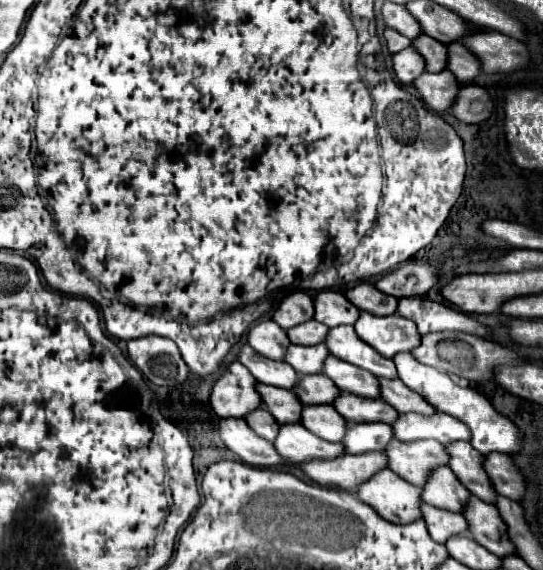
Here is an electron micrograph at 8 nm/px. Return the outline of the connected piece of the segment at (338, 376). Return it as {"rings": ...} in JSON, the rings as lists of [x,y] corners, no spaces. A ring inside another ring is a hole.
{"rings":[[[333,355],[327,357],[323,373],[327,373],[329,379],[333,379],[335,385],[343,393],[353,393],[353,395],[367,397],[367,399],[379,399],[381,397],[379,379],[375,375],[371,375],[369,371],[365,371],[361,367],[355,367],[351,363],[335,359]]]}

